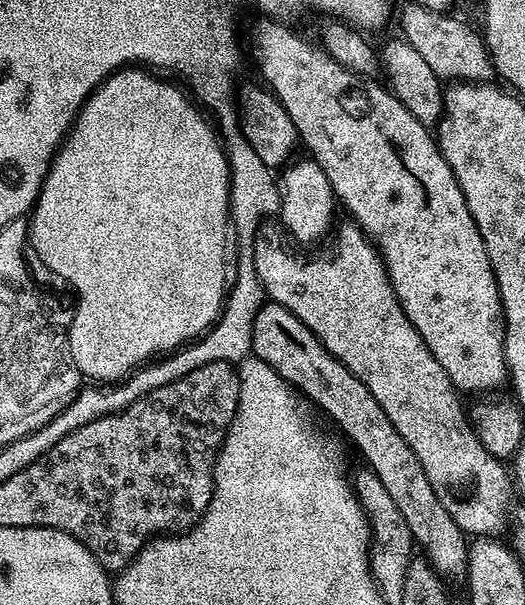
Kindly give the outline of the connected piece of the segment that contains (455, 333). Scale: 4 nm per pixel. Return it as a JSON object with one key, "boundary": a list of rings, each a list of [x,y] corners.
{"boundary":[[[265,17],[261,24],[253,31],[253,55],[261,59],[261,75],[264,86],[276,95],[277,99],[287,109],[291,121],[297,126],[298,140],[306,147],[311,158],[322,167],[323,173],[327,175],[327,181],[331,181],[331,189],[334,196],[350,211],[352,222],[356,223],[370,239],[373,246],[381,253],[385,260],[385,268],[389,271],[391,281],[397,300],[401,302],[402,309],[407,313],[411,325],[423,337],[427,349],[443,365],[447,377],[453,382],[458,392],[485,391],[481,393],[493,393],[496,387],[506,386],[507,372],[505,370],[505,314],[501,308],[501,294],[495,281],[495,273],[491,269],[491,261],[487,257],[487,249],[483,245],[483,237],[475,225],[475,217],[471,217],[471,209],[467,209],[467,201],[455,181],[455,173],[451,173],[451,165],[441,156],[441,150],[437,148],[437,140],[434,132],[428,126],[422,124],[410,113],[396,98],[388,86],[376,83],[373,79],[365,79],[364,74],[351,73],[343,65],[329,56],[324,46],[312,43],[301,35],[296,35],[289,27],[281,23],[272,23],[272,18]]]}

